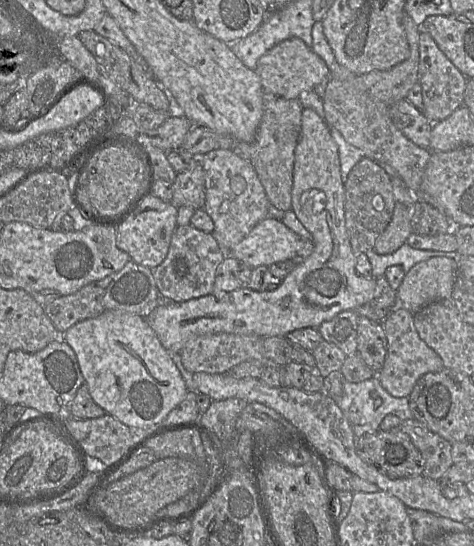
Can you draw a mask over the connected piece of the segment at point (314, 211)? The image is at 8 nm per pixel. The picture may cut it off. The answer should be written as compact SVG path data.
M311 108L302 112L301 132L295 148L292 186L292 208L299 221L311 233L314 250L309 257L284 278L275 289L255 291L239 288L230 293L208 294L180 303L158 305L145 319L170 353L181 353L191 339L205 334L232 333L266 337L286 337L302 328L317 328L345 310L356 310L371 302L376 289L376 279L367 278L356 271L356 253L353 252L345 222L345 188L341 177L338 146L324 118Z

